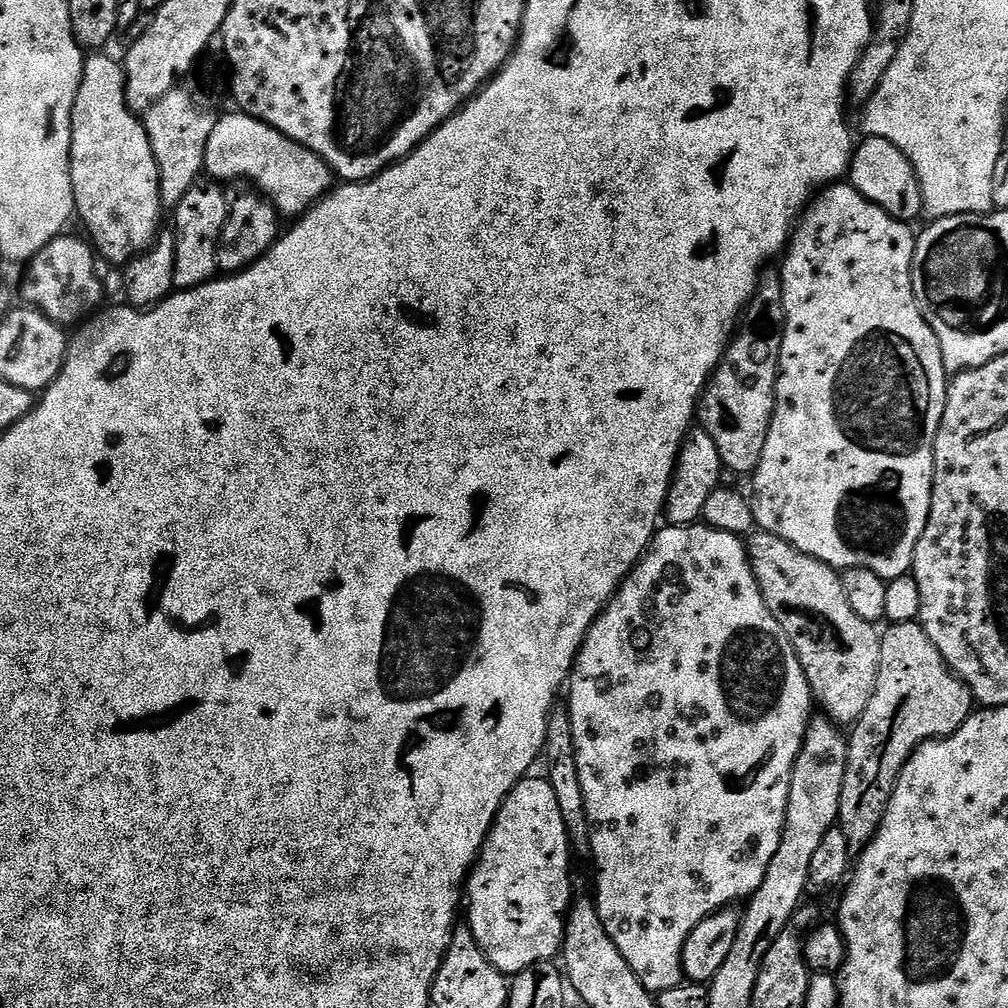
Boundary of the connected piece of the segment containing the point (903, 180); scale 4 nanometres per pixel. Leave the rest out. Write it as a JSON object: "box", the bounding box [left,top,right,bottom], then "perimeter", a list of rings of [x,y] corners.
{"box":[846,136,924,222],"perimeter":[[[864,136],[863,139],[855,145],[852,162],[848,166],[846,173],[847,183],[851,184],[858,194],[862,194],[874,206],[886,210],[894,218],[905,222],[921,219],[924,210],[924,199],[920,183],[916,177],[914,166],[894,146],[894,142],[886,142],[886,138],[874,138],[873,136]]]}

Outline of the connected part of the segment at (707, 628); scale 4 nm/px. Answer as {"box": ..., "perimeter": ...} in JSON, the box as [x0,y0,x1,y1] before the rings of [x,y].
{"box":[566,522,814,994],"perimeter":[[[703,522],[683,526],[664,526],[653,536],[648,550],[625,578],[615,596],[592,624],[572,674],[566,685],[566,709],[573,724],[578,781],[581,783],[591,832],[590,860],[596,863],[596,909],[606,934],[618,946],[622,958],[634,970],[647,992],[659,994],[678,986],[685,979],[682,950],[686,938],[707,916],[735,905],[735,900],[751,898],[762,886],[766,870],[778,854],[784,823],[788,817],[788,799],[792,771],[804,744],[804,735],[814,713],[812,687],[796,657],[794,646],[786,638],[782,626],[770,614],[762,598],[762,590],[752,573],[752,561],[741,537],[710,528]]]}

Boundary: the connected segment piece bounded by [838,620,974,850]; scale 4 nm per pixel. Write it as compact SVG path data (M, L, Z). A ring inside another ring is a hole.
M916 620L888 624L880 636L880 665L866 710L856 719L848 742L846 774L838 827L849 849L862 850L876 837L880 820L906 762L928 740L953 736L974 711L972 691L948 668L948 663Z

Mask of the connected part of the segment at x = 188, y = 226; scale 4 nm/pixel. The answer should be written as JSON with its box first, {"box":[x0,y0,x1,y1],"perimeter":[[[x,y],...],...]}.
{"box":[174,178,228,289],"perimeter":[[[204,178],[192,184],[174,206],[176,212],[176,253],[174,254],[174,289],[196,288],[217,275],[216,247],[228,217],[228,197],[219,183]]]}

